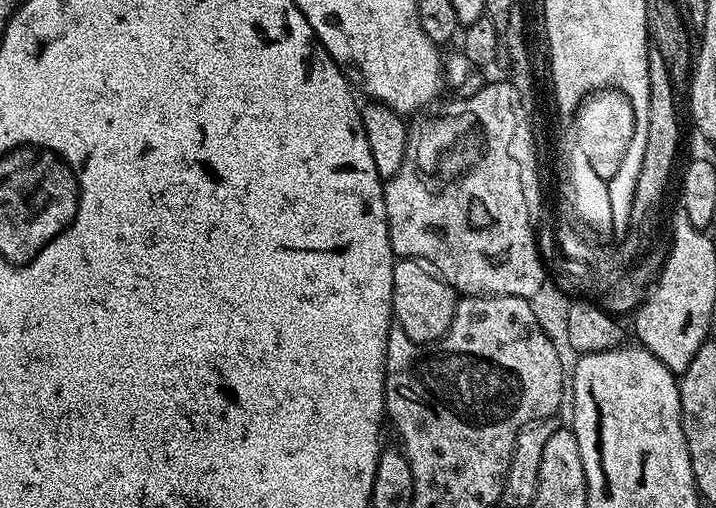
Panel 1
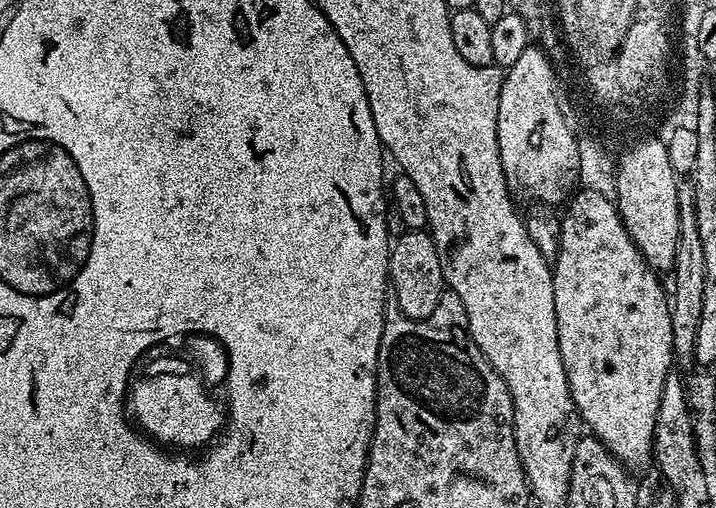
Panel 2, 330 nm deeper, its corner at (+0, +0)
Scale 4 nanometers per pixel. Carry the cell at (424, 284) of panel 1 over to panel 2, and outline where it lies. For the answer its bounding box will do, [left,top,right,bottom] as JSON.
[388,230,446,320]

